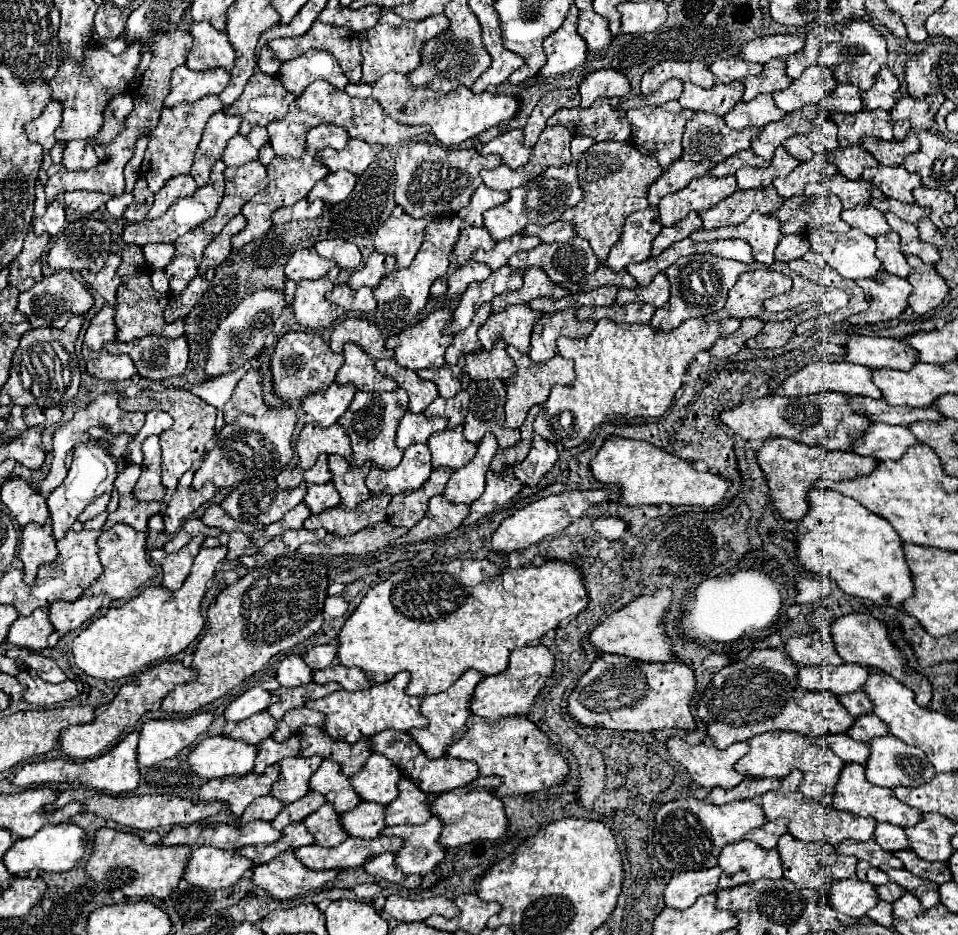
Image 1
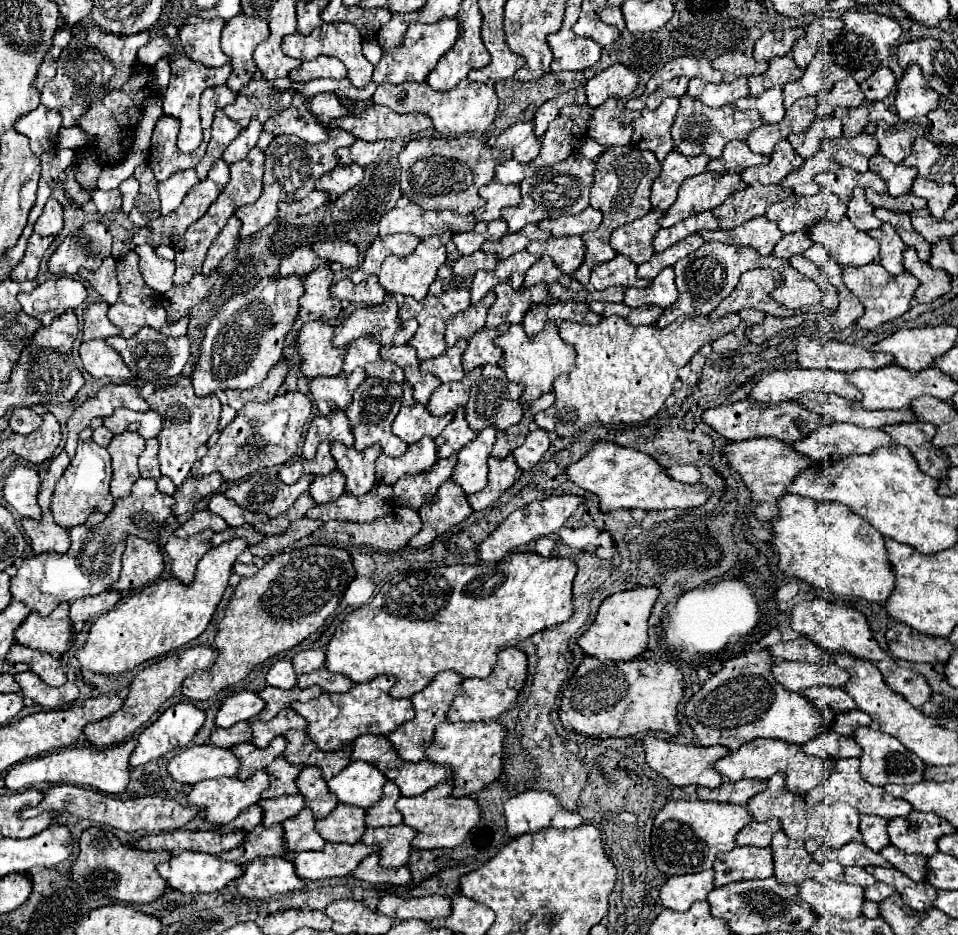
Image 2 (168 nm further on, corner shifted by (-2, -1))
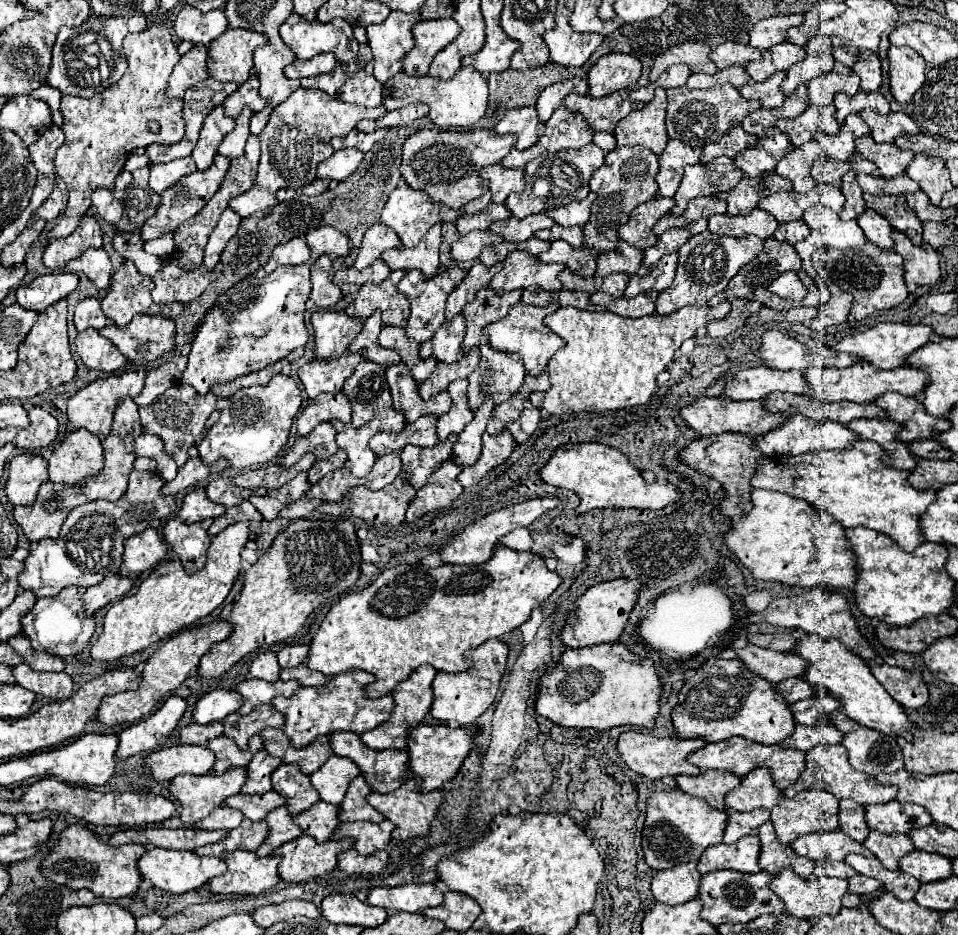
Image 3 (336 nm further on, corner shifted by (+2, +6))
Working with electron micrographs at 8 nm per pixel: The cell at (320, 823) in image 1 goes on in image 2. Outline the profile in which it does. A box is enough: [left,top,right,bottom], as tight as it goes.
[282,808,324,852]

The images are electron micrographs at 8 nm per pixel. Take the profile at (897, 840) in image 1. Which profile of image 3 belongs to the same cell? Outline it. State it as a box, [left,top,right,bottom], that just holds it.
[840,799,870,843]

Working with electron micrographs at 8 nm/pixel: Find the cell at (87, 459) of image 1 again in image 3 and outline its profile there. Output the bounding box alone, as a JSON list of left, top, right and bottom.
[50,429,104,485]

